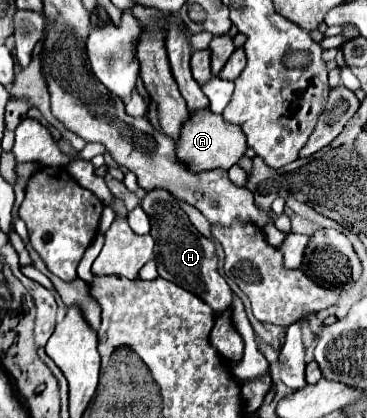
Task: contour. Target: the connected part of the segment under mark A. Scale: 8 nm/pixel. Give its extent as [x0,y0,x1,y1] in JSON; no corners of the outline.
[177,109,247,171]

